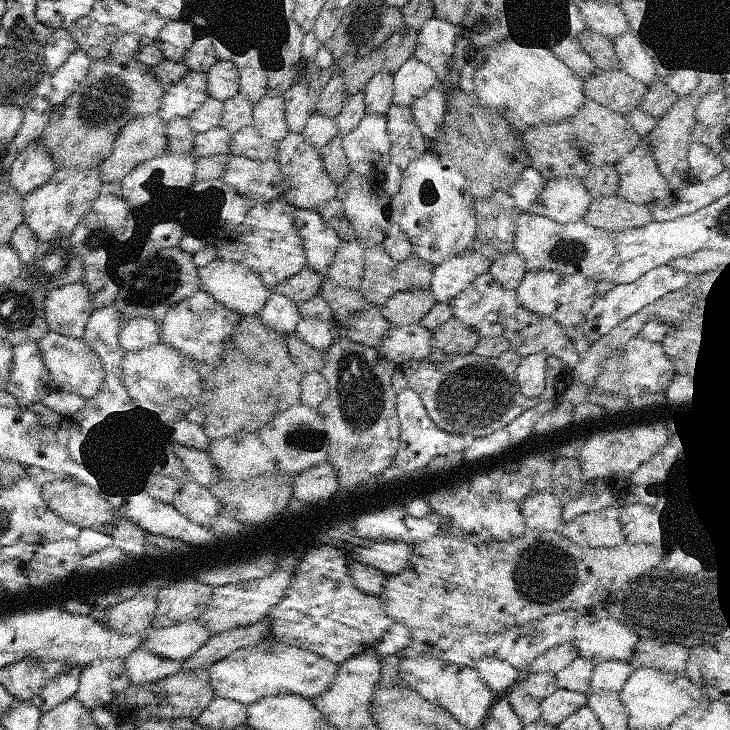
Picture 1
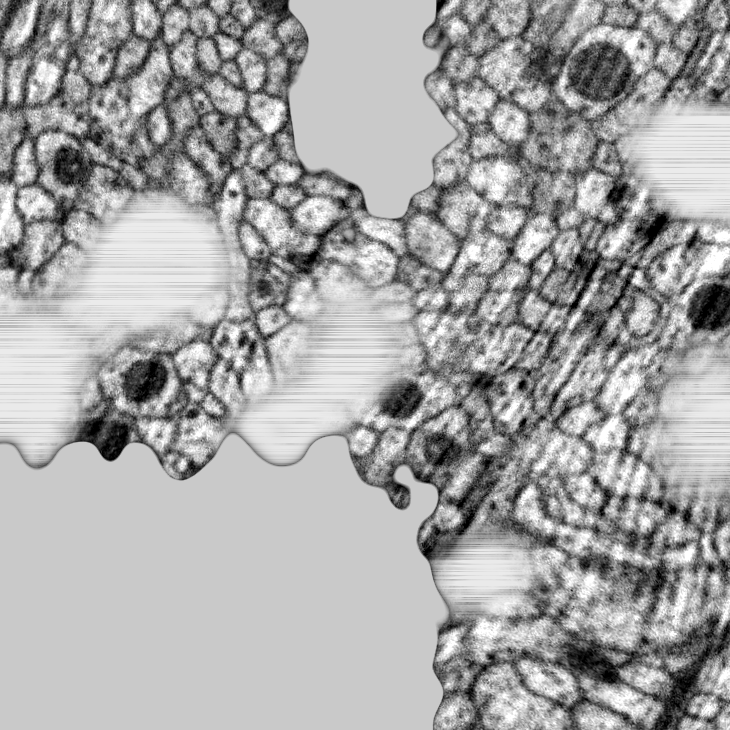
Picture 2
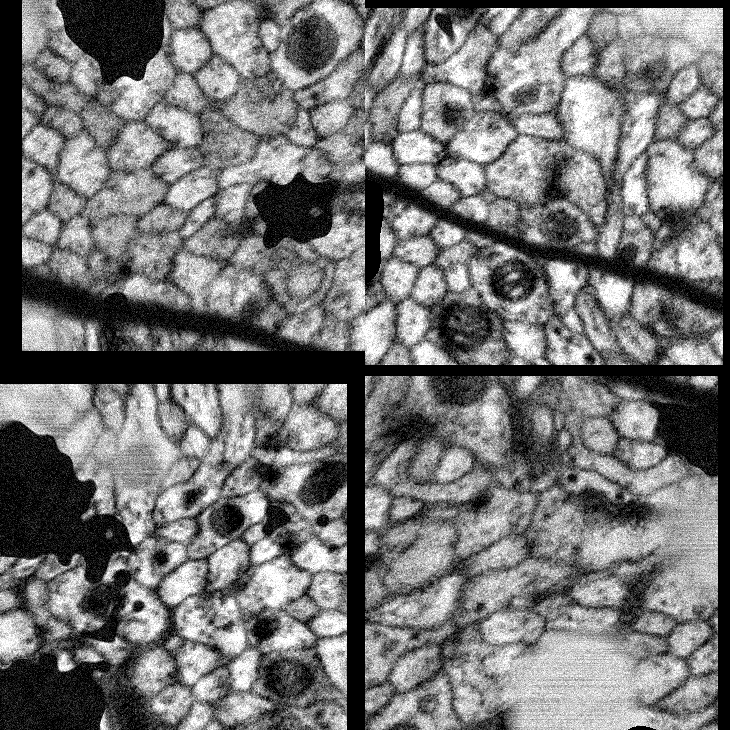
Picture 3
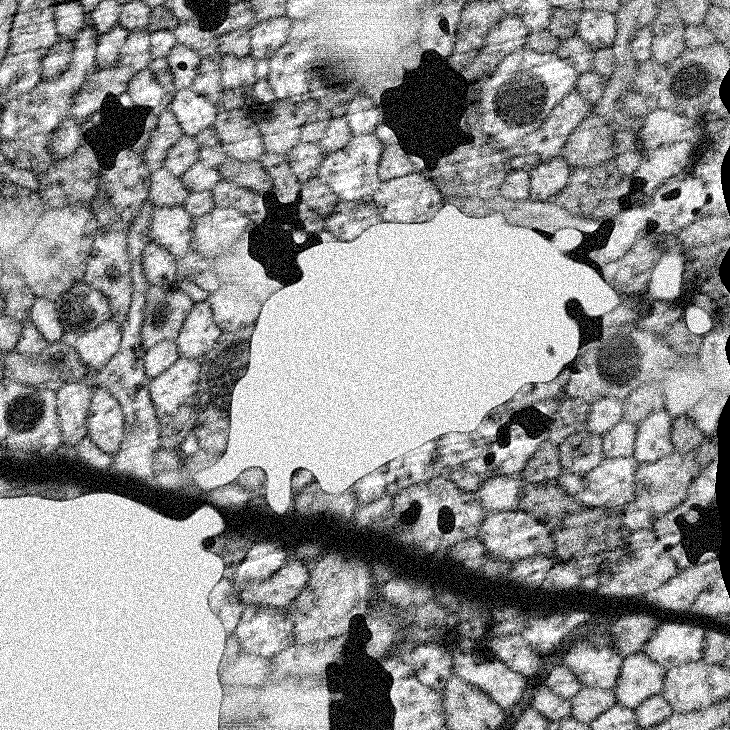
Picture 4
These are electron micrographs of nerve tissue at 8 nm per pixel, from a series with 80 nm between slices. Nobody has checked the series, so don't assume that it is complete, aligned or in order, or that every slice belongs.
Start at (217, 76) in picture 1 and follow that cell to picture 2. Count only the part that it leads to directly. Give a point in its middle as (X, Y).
(268, 113)

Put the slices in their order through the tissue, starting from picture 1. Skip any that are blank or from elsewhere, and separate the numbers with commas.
1, 4, 2, 3

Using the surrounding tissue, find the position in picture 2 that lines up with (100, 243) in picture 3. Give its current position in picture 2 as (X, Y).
(462, 303)

